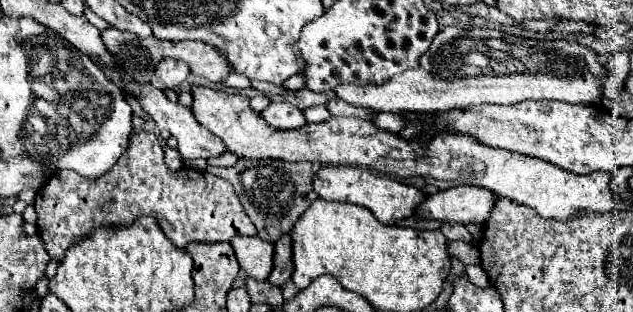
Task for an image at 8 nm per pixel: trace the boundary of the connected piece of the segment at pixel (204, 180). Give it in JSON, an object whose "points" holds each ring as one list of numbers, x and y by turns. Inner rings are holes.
{"points":[[135,131,129,149,103,177,85,179,71,171,55,173,37,191,33,203,39,217,37,229,51,259,63,259,67,247,95,227,129,225,141,215,155,217,177,247,185,247,191,241,231,241,239,235,257,235,231,183,197,169,171,171,163,157,163,147,153,133]]}

